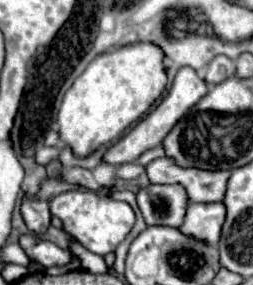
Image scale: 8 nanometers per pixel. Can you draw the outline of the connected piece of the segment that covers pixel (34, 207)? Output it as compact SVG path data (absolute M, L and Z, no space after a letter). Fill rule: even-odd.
M27 200L21 206L21 214L23 214L23 220L25 220L29 232L33 232L37 236L47 234L49 226L51 226L51 210L49 210L47 202Z

